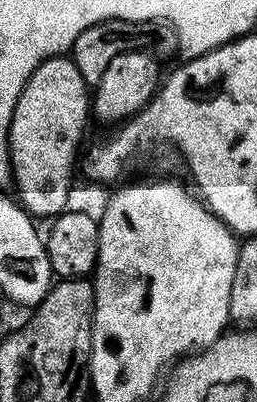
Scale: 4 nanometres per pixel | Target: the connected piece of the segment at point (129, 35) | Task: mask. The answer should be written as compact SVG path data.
M110 19L106 23L97 23L84 29L84 33L76 37L72 58L84 81L89 85L97 85L100 77L104 77L104 69L108 69L108 65L112 65L116 57L129 51L148 52L153 59L165 61L179 54L178 34L161 21L133 23L123 19Z

